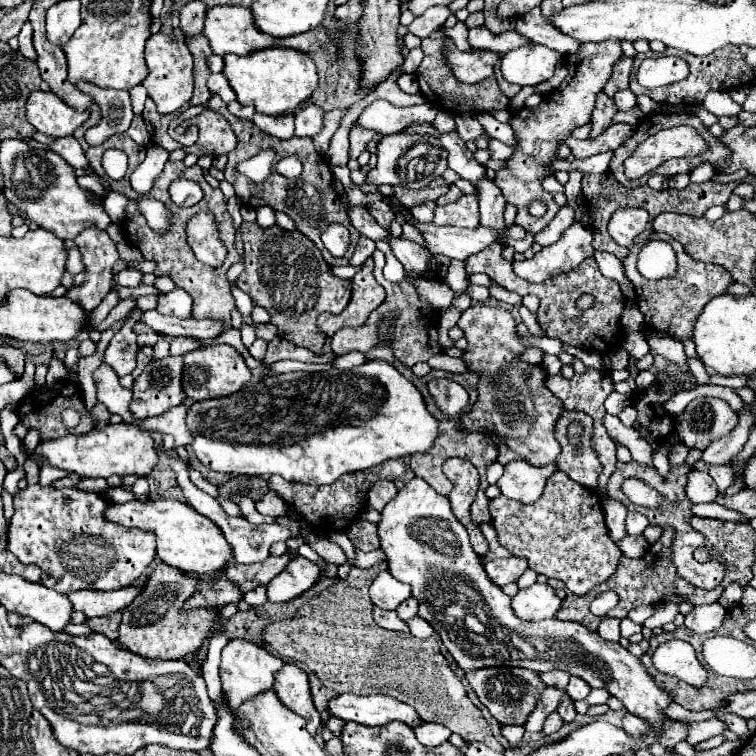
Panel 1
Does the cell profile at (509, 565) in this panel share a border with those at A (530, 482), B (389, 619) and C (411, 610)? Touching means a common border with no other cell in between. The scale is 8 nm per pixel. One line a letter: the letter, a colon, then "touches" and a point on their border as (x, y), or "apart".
A: apart
B: apart
C: apart

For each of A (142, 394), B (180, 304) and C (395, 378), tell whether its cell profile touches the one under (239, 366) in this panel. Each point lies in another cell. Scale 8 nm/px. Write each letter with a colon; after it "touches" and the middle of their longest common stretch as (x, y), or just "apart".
A: touches (182, 379)
B: apart
C: touches (220, 397)

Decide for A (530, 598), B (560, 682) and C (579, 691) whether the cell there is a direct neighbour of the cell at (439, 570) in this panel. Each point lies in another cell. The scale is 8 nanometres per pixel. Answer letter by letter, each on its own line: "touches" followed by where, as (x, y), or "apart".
A: touches (527, 619)
B: touches (557, 669)
C: touches (582, 679)

